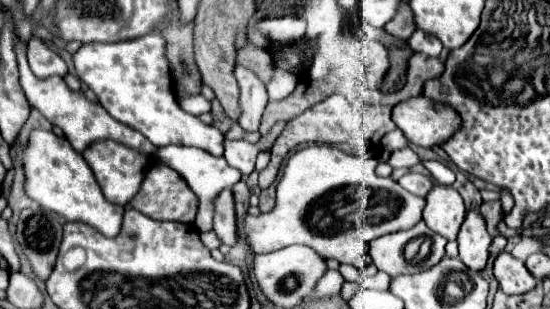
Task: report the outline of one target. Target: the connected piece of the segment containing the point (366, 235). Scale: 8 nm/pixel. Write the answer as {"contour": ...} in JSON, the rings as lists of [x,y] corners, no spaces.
{"contour":[[[311,145],[289,157],[283,169],[283,177],[277,183],[275,209],[259,217],[253,215],[245,217],[247,239],[255,253],[269,253],[299,243],[315,249],[323,259],[333,257],[339,263],[351,263],[359,271],[363,271],[371,263],[367,247],[373,239],[393,231],[409,229],[423,219],[421,211],[425,207],[425,199],[401,189],[401,185],[393,179],[355,179],[355,157],[337,151],[339,149],[329,145]]]}

